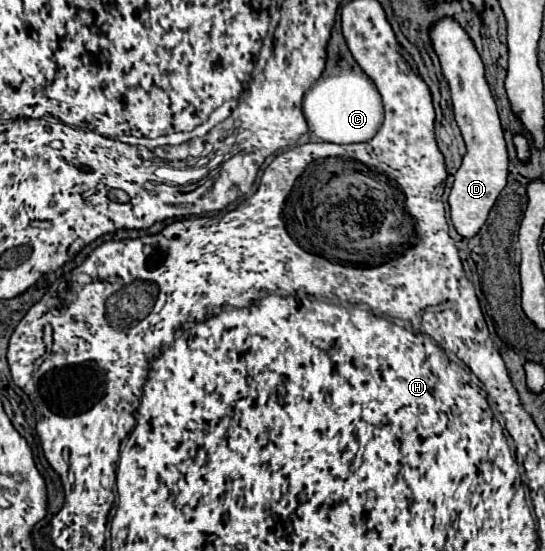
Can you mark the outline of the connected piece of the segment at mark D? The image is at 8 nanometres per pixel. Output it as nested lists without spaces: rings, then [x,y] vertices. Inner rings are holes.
[[[441,18],[429,28],[429,36],[433,42],[433,50],[439,56],[443,76],[447,78],[451,100],[453,100],[453,114],[461,128],[461,134],[467,144],[467,154],[463,158],[461,168],[455,174],[455,184],[449,194],[449,212],[451,222],[459,236],[473,238],[481,226],[485,224],[493,204],[497,202],[501,190],[507,184],[509,174],[509,158],[505,148],[505,138],[497,114],[495,100],[491,96],[489,84],[485,80],[485,70],[479,52],[475,50],[473,40],[469,34],[461,28],[461,24],[455,18]]]

